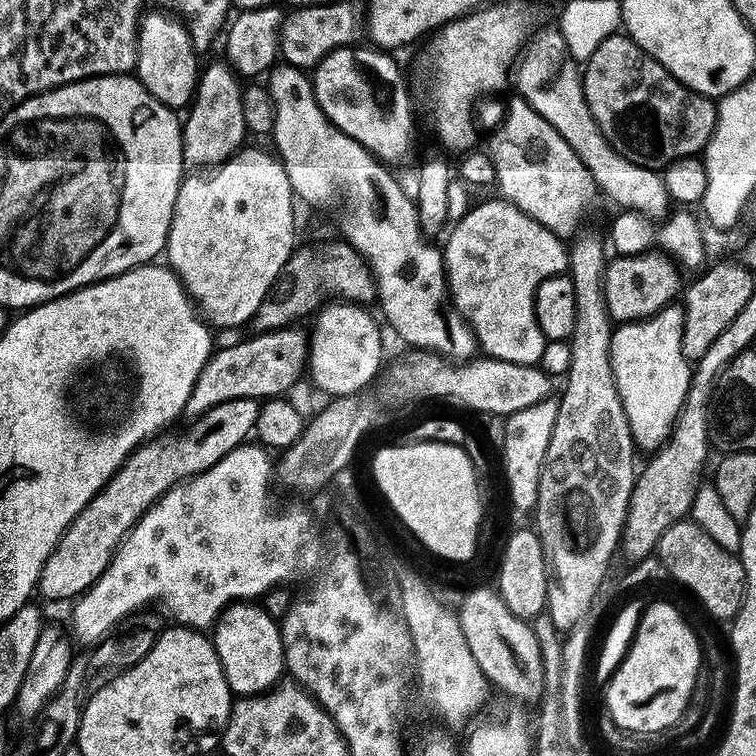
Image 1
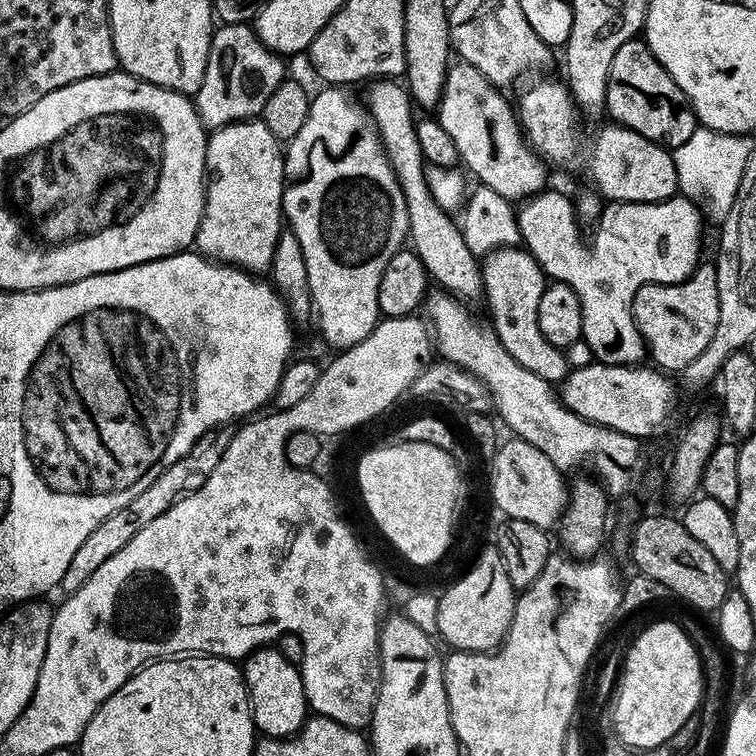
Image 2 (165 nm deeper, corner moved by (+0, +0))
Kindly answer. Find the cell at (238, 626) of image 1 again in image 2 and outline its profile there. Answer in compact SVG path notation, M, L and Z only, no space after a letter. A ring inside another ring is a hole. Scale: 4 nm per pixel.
M269 646L251 652L243 661L242 671L257 733L277 738L295 736L310 716L301 669L288 662L277 648Z

